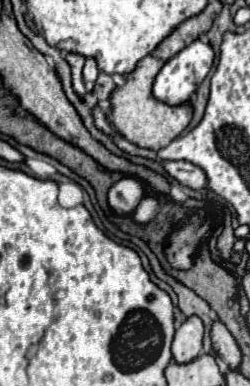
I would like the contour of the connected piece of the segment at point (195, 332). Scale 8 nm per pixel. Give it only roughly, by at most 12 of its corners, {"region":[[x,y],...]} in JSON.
{"region":[[188,317],[174,333],[172,355],[188,363],[202,353],[204,325]]}

